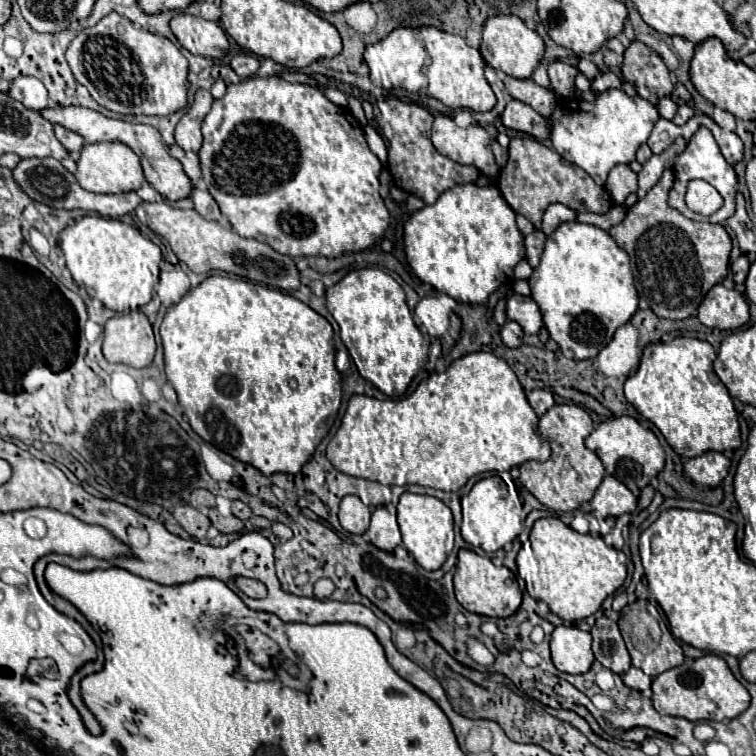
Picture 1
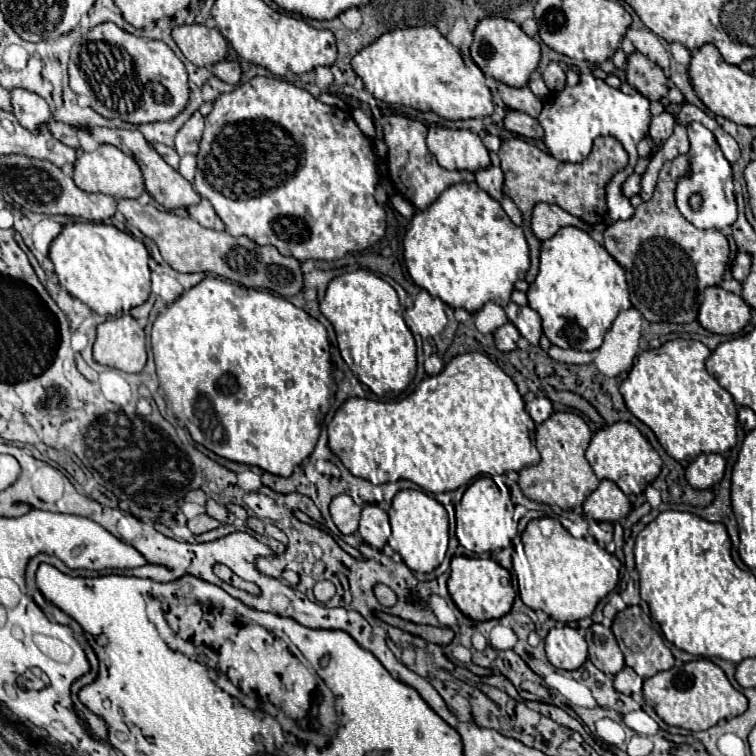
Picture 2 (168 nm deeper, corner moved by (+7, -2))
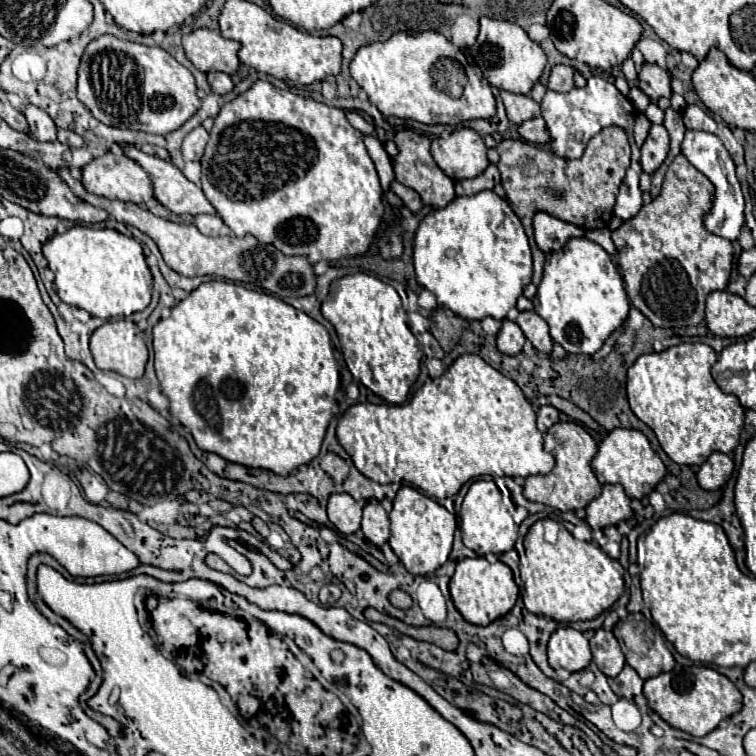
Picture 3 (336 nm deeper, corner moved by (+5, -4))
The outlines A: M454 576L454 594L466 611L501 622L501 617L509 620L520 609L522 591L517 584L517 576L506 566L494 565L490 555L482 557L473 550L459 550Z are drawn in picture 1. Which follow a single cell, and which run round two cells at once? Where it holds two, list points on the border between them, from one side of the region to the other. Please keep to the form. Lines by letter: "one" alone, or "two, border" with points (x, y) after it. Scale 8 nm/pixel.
A: one

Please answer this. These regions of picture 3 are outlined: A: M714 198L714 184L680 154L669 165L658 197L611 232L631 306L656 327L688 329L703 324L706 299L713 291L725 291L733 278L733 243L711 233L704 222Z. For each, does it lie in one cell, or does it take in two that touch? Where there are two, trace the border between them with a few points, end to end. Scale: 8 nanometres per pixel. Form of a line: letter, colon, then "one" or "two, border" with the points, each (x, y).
A: one

